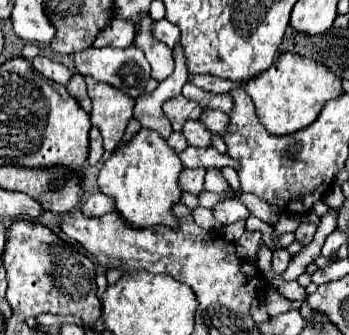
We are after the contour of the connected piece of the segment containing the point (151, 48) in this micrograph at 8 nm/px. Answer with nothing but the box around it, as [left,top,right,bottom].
[134,16,174,82]

